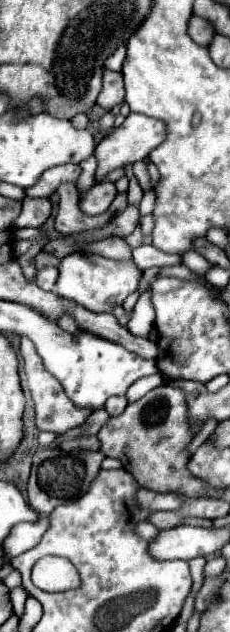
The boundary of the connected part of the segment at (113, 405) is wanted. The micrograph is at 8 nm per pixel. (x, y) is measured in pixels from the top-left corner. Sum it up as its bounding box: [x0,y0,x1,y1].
[106,396,128,416]

